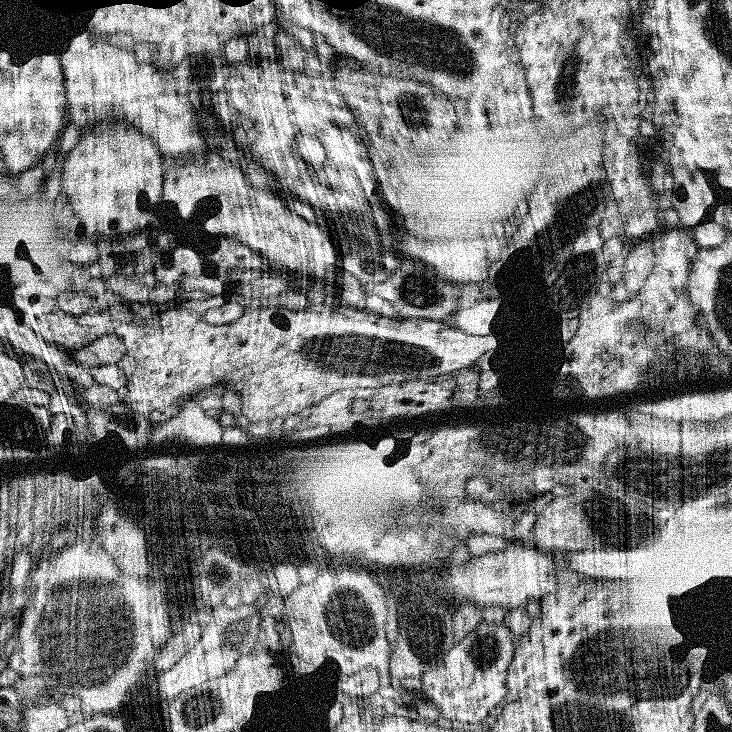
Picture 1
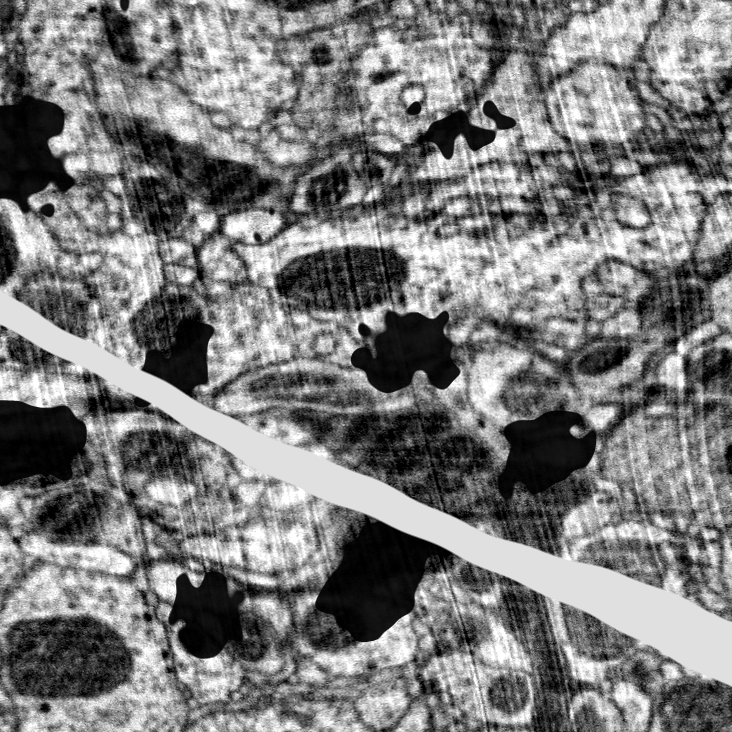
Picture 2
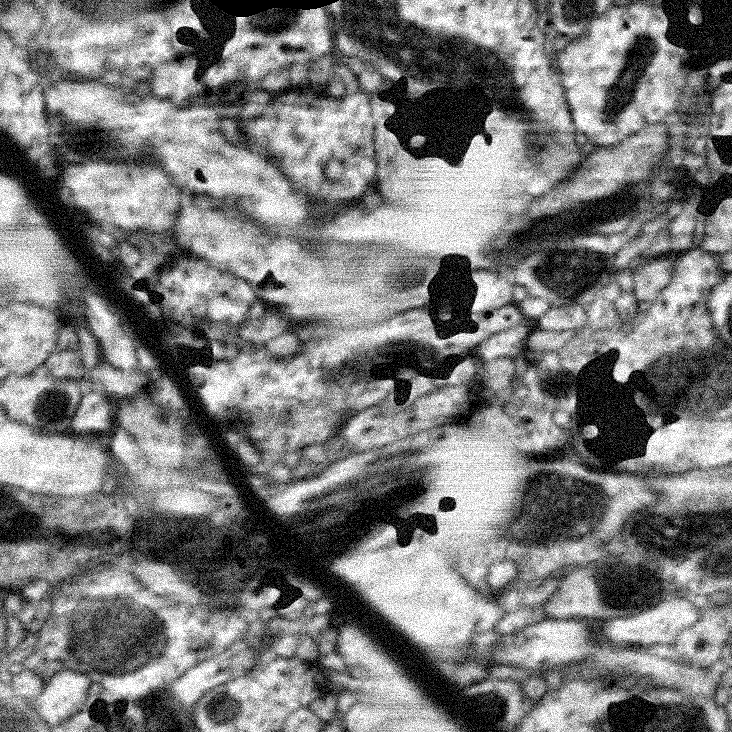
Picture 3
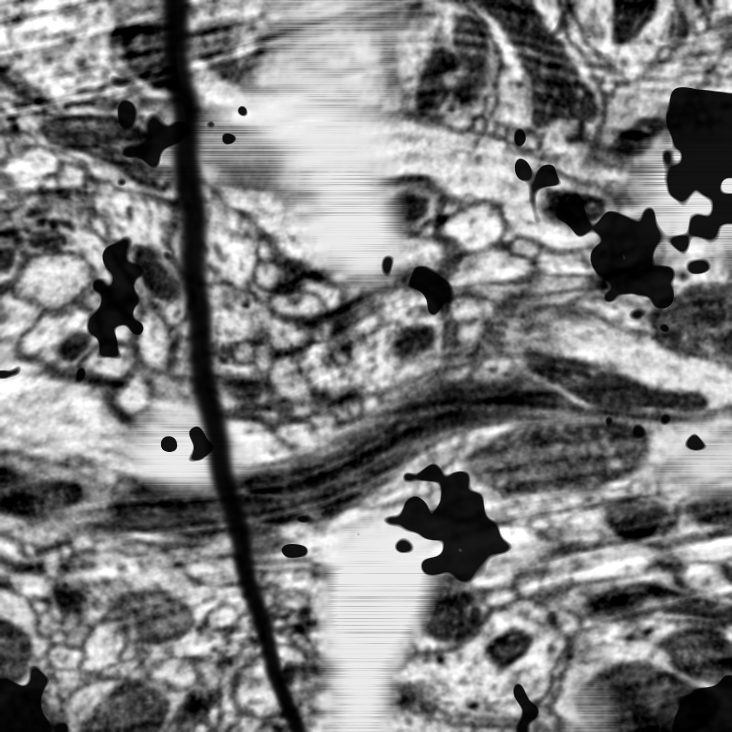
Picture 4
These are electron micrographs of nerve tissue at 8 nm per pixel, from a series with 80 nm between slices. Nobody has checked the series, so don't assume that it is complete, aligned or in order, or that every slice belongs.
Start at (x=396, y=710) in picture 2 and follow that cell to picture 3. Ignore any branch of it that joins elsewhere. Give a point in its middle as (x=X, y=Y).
(x=363, y=720)

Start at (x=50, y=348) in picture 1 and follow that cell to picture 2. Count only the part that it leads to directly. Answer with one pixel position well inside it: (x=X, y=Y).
(x=718, y=236)

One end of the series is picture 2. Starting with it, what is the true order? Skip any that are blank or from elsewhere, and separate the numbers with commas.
2, 1, 3, 4

